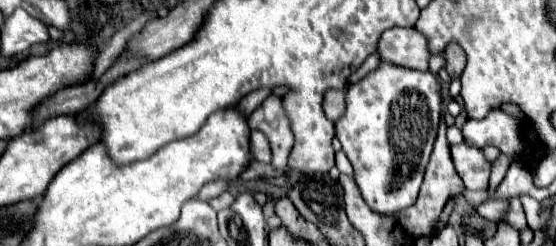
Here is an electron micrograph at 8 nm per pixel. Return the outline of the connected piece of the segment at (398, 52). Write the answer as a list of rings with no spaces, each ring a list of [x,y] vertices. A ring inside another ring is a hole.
[[[392,27],[382,33],[378,41],[378,55],[384,63],[394,63],[398,67],[428,71],[430,49],[426,37],[414,27]]]

